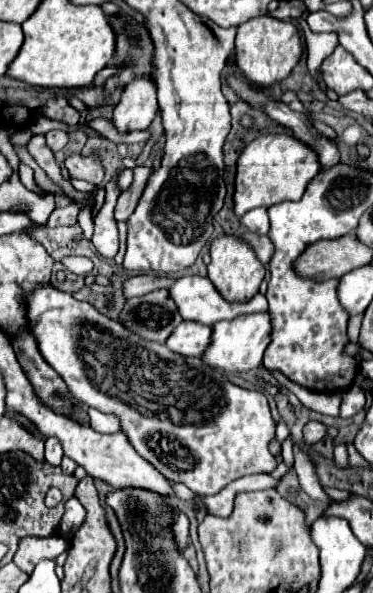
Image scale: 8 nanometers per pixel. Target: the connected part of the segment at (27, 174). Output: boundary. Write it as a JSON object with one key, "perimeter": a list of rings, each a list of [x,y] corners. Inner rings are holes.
{"perimeter":[[[21,163],[21,167],[19,167],[19,175],[21,175],[21,183],[23,183],[27,189],[31,189],[31,191],[35,191],[35,193],[43,193],[43,191],[35,185],[33,169],[31,169],[31,167],[27,167],[27,165]]]}

